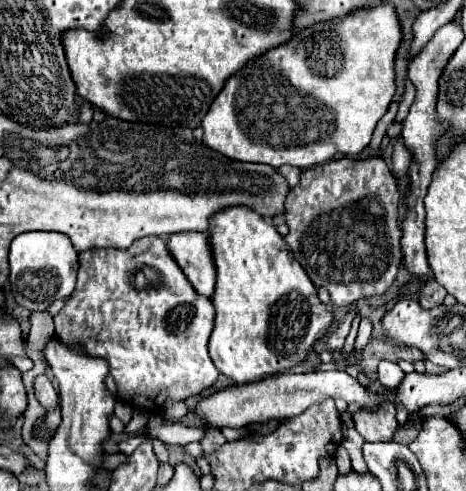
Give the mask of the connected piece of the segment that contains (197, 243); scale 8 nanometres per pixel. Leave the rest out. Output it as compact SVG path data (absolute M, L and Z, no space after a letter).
M179 233L171 237L167 245L195 291L211 297L215 291L217 269L207 233Z

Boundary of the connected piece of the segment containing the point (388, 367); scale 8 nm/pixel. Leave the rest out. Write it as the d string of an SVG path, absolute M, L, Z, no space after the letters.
M387 359L379 361L379 367L377 367L377 381L385 387L385 389L395 389L399 385L399 379L403 379L403 371L399 369L397 363L391 363Z

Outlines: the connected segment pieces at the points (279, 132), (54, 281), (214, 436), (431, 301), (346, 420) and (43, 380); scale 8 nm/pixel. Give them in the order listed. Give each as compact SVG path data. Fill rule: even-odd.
M377 5L361 9L345 19L311 25L299 31L291 43L269 49L269 53L253 59L225 83L219 97L215 97L209 113L203 117L203 143L233 161L265 163L275 169L293 165L309 169L325 163L335 155L361 153L373 135L377 121L385 115L395 95L393 57L401 41L401 27L393 5Z
M31 231L21 233L11 241L9 265L11 265L9 283L15 301L29 311L47 311L53 301L73 293L79 259L75 247L71 245L71 241L67 241L67 237L63 237L63 233Z
M209 427L209 433L207 433L207 437L201 441L205 455L211 455L211 453L215 453L219 447L223 447L223 443L227 443L227 439L225 439L225 437L221 435L221 431L217 431L215 427Z
M429 279L429 281L423 285L423 289L421 289L419 295L421 295L421 297L419 297L419 303L421 303L425 309L431 309L431 307L443 303L447 291L445 291L435 279Z
M353 403L353 405L349 405L349 411L341 417L341 421L343 421L343 437L345 437L342 446L347 448L347 451L349 452L353 470L361 473L361 460L364 460L362 445L365 441L364 439L361 439L359 433L355 431L353 419L351 419L351 415L353 415L357 409L359 409L359 405Z
M39 375L35 379L35 397L45 411L59 407L59 395L57 395L57 391L55 391L55 387L47 375Z

